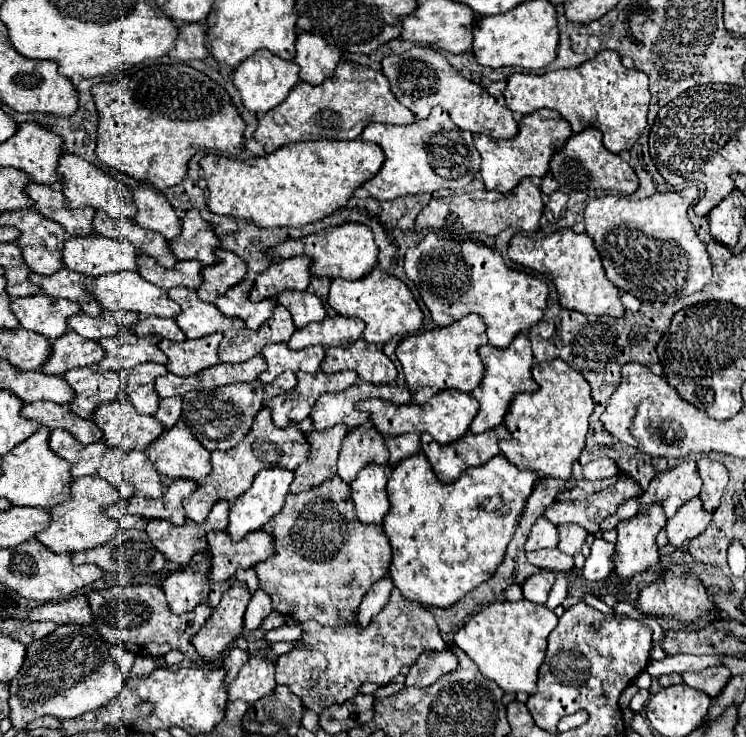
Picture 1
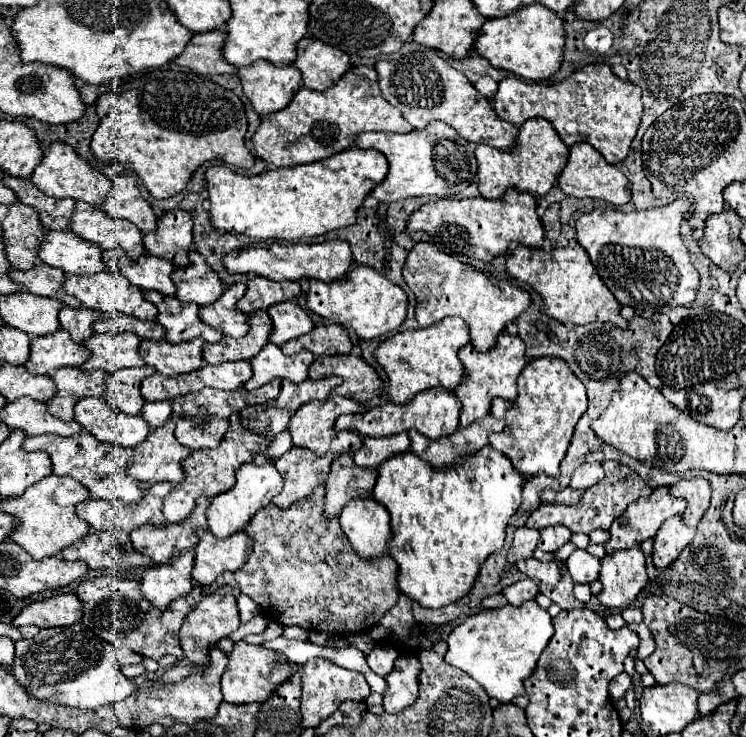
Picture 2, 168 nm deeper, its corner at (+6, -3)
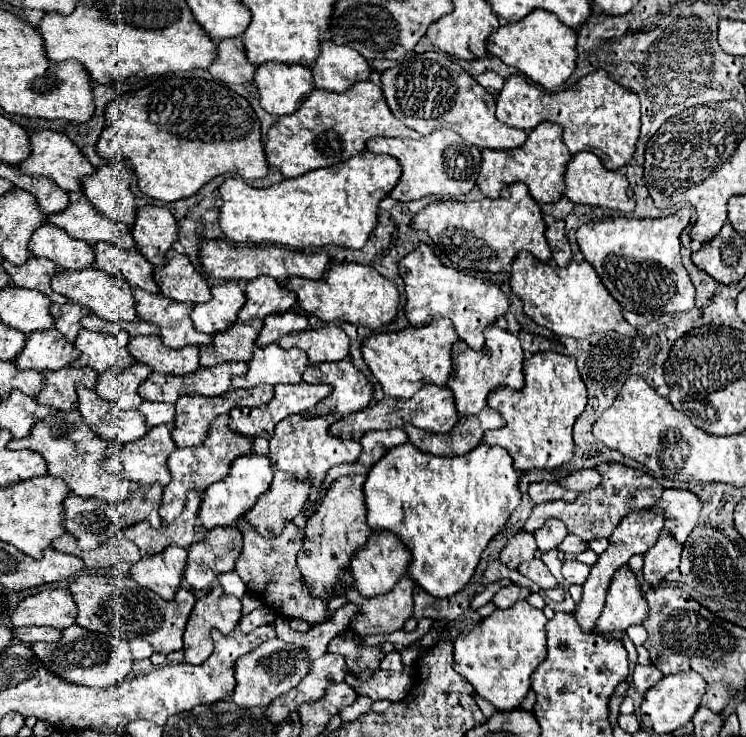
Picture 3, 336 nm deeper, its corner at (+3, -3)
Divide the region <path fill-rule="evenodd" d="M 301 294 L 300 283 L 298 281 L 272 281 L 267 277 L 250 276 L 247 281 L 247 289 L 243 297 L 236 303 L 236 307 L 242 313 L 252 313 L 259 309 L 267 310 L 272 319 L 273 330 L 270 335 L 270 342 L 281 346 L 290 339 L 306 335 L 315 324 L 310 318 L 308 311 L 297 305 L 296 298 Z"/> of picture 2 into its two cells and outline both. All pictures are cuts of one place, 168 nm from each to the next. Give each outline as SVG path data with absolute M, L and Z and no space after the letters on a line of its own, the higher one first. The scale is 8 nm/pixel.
M250 276L243 297L236 303L242 313L252 313L259 309L268 310L274 303L295 301L301 294L298 281L272 281L267 277Z
M293 300L274 303L267 312L273 323L270 342L278 346L290 339L306 335L315 326L308 311L302 309Z

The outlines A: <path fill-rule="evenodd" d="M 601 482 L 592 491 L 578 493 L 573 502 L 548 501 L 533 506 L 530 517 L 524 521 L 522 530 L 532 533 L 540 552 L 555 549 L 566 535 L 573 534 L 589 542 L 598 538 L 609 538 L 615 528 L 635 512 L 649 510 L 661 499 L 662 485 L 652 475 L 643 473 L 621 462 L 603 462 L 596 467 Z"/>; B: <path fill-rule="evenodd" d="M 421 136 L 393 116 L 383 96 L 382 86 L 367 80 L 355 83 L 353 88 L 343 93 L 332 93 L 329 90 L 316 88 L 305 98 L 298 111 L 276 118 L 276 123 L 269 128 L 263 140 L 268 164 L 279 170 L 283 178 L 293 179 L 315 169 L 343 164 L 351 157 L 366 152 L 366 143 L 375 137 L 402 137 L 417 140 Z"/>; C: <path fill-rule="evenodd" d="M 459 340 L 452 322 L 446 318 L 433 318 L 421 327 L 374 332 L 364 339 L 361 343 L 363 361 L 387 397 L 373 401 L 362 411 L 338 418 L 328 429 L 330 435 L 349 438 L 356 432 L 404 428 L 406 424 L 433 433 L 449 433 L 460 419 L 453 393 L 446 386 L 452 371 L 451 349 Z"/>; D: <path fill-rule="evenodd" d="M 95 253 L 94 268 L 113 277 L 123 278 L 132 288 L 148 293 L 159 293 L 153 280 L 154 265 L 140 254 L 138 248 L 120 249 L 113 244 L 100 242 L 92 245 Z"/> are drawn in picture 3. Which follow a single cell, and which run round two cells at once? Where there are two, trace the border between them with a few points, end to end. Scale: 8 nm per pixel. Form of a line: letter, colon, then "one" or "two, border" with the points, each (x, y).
A: two, border (569, 533), (556, 517), (550, 517), (532, 534)
B: one
C: two, border (445, 386), (428, 383), (406, 399), (387, 396)
D: one

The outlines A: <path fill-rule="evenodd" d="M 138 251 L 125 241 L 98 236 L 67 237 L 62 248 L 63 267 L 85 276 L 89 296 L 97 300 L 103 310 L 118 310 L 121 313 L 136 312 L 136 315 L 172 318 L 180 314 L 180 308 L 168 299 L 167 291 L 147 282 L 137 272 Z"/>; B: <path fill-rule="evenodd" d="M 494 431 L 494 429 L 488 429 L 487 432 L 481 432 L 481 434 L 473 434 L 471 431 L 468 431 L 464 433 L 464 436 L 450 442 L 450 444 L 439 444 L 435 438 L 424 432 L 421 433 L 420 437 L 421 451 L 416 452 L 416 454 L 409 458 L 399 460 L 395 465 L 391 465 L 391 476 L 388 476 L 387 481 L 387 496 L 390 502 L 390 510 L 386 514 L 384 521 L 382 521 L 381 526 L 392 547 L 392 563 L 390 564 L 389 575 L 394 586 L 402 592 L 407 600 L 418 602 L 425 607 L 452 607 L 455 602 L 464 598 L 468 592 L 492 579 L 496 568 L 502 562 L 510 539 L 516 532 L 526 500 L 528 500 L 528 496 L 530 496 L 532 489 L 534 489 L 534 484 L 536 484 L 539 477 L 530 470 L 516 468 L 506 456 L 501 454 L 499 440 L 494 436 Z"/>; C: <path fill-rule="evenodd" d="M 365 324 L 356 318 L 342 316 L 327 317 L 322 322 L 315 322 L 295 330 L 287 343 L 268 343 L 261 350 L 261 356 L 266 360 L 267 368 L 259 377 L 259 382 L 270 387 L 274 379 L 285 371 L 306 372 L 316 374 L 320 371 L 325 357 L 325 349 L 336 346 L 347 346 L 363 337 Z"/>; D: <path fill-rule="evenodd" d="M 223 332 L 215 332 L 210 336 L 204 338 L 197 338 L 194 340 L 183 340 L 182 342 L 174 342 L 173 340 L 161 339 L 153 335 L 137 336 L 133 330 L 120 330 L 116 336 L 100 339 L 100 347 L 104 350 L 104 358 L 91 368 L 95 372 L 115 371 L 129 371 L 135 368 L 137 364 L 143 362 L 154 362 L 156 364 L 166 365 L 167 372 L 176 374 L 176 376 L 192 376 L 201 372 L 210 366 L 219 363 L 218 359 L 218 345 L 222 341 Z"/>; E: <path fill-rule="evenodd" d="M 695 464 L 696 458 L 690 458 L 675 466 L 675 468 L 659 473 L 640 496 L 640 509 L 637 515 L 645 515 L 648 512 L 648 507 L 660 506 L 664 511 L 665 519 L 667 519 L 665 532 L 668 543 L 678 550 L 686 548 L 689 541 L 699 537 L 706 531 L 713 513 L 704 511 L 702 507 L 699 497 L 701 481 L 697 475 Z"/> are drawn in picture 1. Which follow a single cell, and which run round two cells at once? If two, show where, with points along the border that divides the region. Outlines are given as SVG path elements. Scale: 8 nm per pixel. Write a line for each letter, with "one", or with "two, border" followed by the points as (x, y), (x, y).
A: two, border (136, 271), (119, 270), (103, 273), (96, 277), (85, 277)
B: two, border (421, 451), (442, 482), (454, 481), (468, 467), (482, 465), (500, 454)
C: two, border (287, 343), (294, 350), (315, 344), (325, 348)
D: two, border (161, 339), (156, 346), (166, 357), (166, 364)
E: two, border (698, 497), (688, 500), (667, 519)

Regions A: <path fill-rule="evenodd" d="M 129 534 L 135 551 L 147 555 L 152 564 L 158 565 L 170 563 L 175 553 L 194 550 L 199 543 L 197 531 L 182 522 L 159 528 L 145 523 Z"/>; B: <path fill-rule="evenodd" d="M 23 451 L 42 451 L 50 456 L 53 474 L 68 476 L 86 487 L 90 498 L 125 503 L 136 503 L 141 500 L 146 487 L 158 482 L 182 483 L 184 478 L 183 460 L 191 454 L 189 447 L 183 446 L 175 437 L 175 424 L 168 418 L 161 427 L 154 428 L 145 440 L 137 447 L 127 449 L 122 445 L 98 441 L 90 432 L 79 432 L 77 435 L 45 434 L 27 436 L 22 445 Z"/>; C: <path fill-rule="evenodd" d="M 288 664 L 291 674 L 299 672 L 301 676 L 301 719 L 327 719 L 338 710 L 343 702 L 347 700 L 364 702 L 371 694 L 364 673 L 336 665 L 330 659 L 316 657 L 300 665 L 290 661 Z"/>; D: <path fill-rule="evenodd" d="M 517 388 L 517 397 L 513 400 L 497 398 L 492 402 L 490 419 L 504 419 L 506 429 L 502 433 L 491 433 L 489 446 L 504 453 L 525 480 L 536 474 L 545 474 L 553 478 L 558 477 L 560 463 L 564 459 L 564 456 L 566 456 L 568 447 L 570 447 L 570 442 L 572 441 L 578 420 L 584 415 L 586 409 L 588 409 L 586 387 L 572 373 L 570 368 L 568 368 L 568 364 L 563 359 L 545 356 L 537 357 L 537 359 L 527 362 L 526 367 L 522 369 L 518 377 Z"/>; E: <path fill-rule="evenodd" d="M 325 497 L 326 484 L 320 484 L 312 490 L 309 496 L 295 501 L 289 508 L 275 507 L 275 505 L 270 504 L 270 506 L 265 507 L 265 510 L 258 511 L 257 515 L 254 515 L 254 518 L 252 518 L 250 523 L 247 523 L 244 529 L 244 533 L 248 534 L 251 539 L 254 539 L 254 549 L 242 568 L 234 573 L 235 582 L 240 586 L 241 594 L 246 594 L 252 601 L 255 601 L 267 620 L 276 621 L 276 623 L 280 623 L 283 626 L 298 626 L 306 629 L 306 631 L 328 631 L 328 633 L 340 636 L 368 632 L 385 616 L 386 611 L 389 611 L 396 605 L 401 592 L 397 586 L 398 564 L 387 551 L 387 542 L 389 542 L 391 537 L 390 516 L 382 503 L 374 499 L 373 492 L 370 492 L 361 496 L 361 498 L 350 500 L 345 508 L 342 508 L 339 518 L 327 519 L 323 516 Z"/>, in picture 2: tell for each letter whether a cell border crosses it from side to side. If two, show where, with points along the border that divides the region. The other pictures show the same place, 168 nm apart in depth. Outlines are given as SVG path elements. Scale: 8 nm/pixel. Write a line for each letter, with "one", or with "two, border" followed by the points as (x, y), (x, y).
A: one
B: two, border (128, 449), (126, 471), (144, 485)
C: one
D: one
E: two, border (339, 518), (341, 530), (360, 557), (372, 558), (387, 554)

